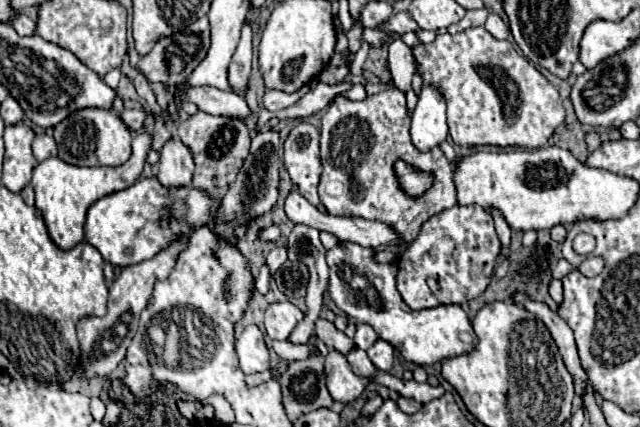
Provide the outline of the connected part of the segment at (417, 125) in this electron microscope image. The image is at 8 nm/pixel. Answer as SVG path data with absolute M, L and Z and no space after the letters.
M433 84L421 86L419 102L417 102L417 106L415 106L415 110L413 110L413 116L411 116L411 138L413 138L413 144L415 144L419 150L431 150L433 146L441 144L441 142L449 136L445 110L447 110L447 104L445 104L445 98L443 98L441 90L435 88Z

